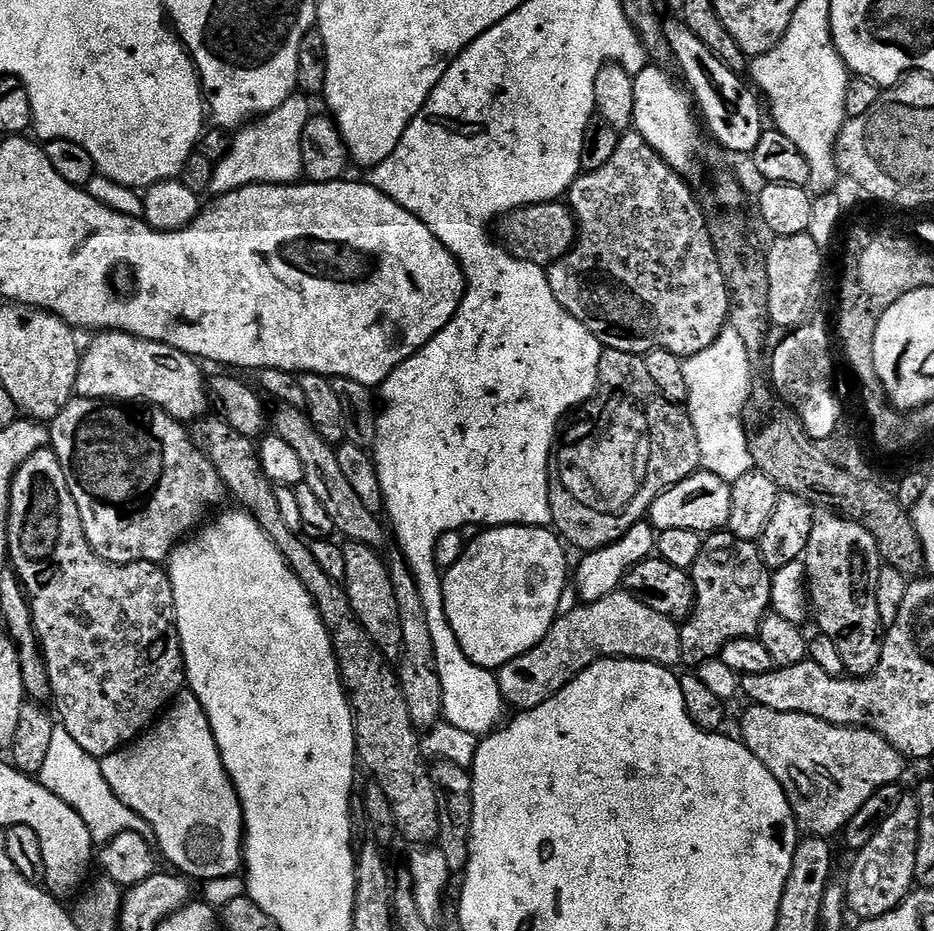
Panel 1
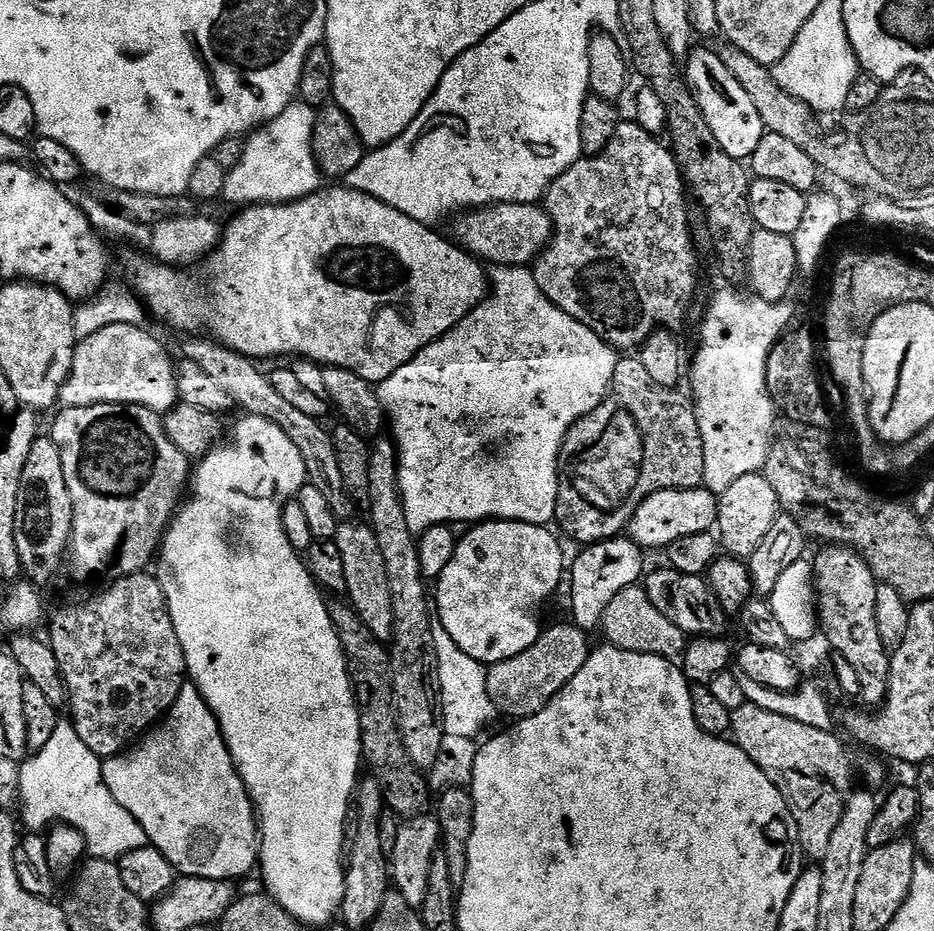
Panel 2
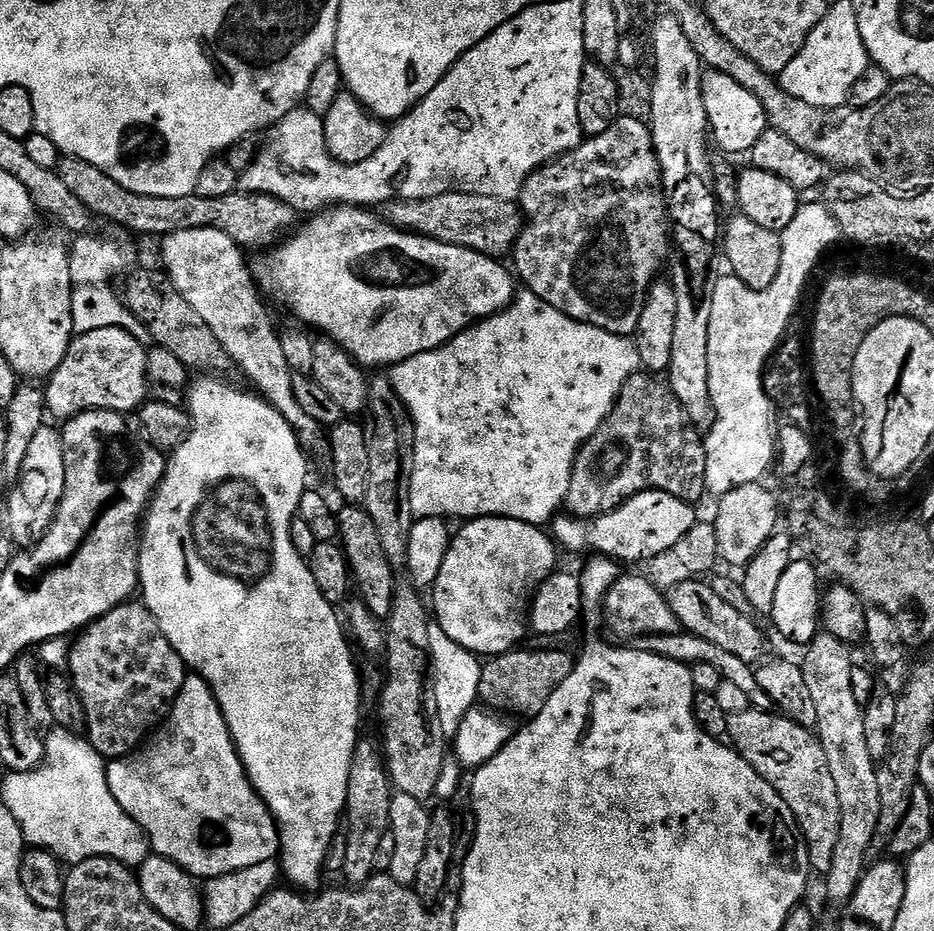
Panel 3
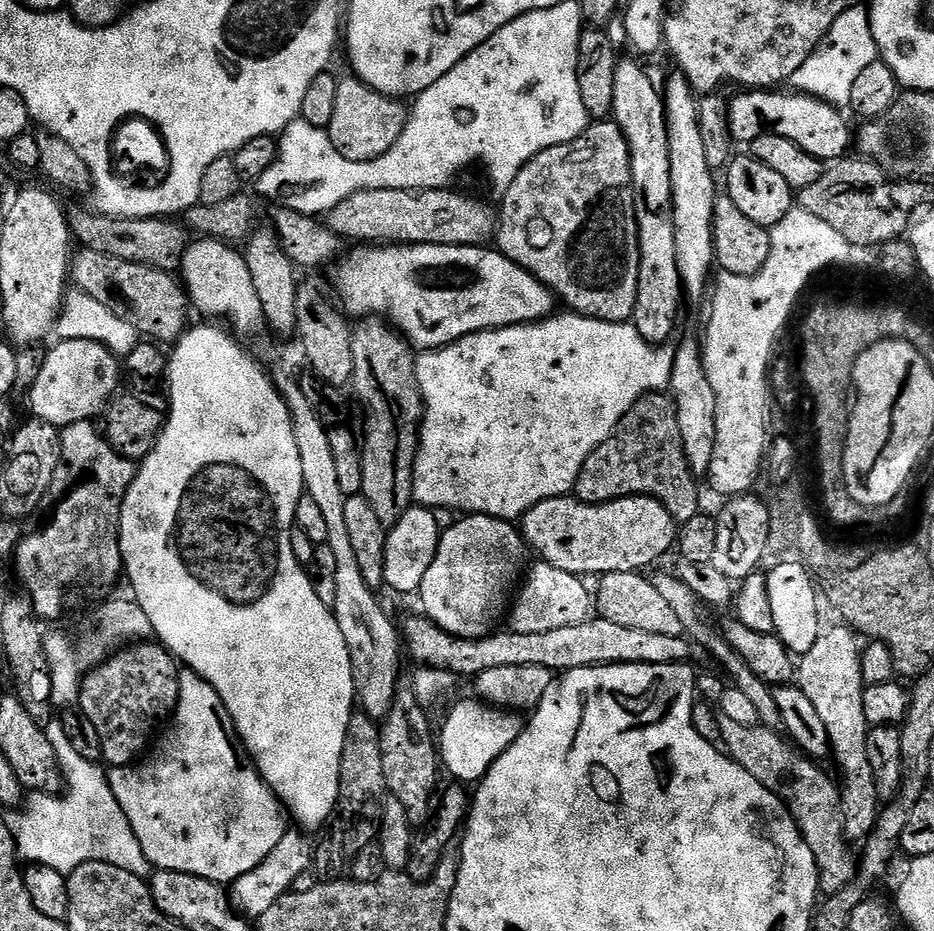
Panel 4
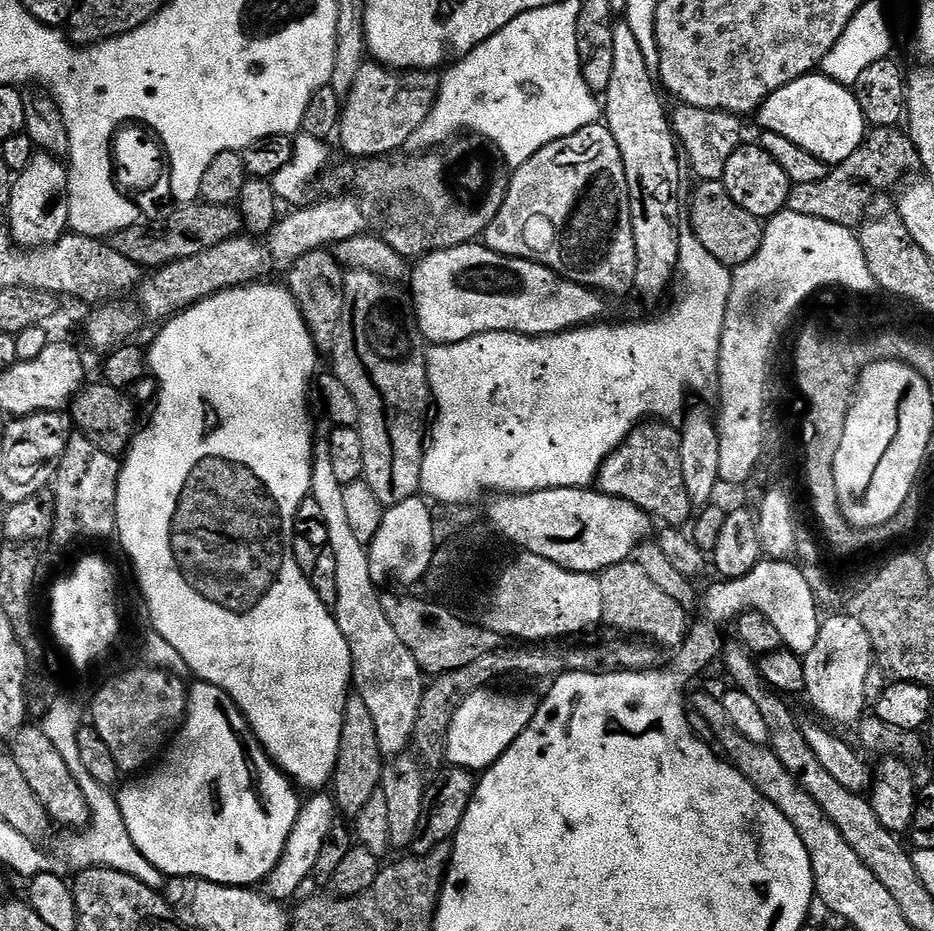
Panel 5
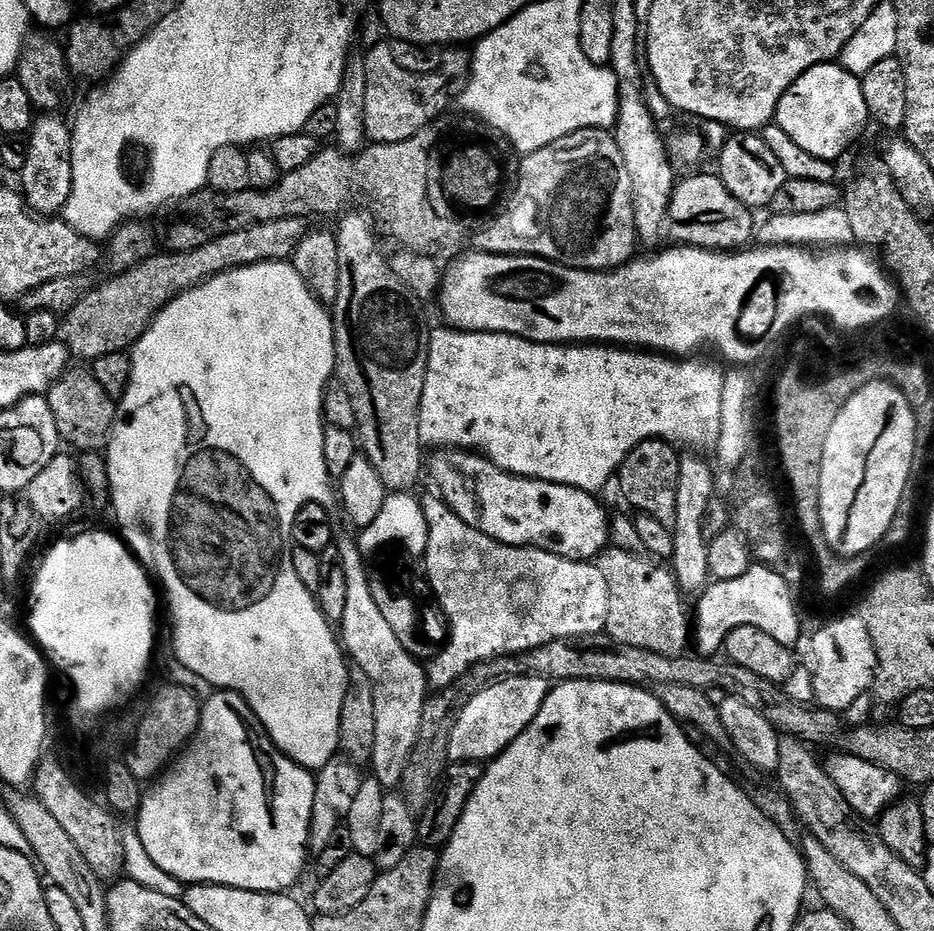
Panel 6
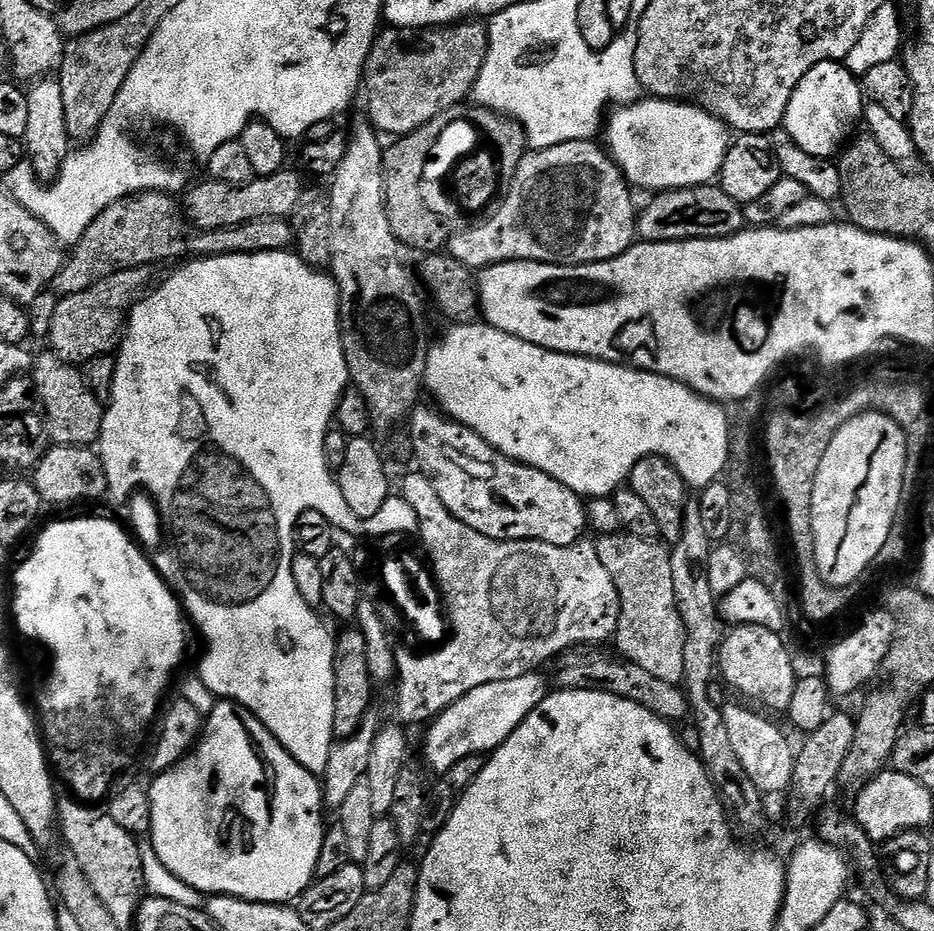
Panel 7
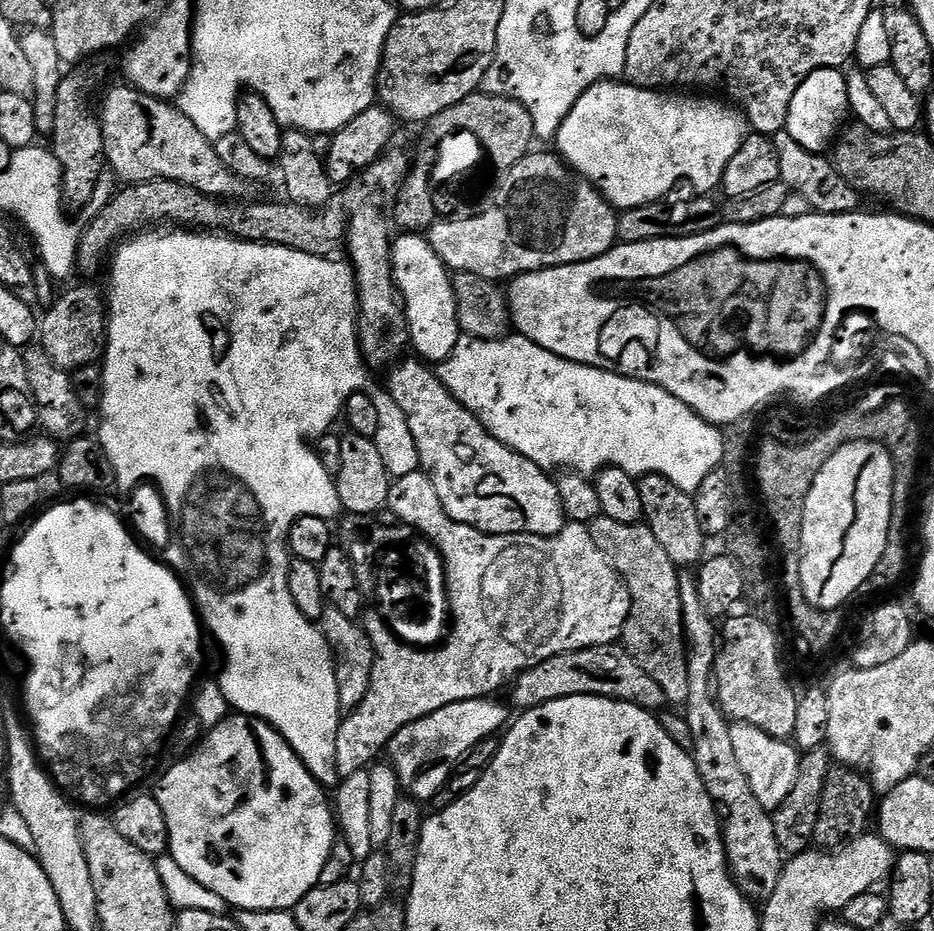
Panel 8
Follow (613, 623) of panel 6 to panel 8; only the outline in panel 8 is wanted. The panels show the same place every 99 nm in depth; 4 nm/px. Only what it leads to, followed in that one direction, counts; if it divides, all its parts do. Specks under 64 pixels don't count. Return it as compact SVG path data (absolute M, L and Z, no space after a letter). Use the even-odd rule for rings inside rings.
M599 515L588 525L594 542L612 561L616 572L628 586L632 599L628 621L624 627L622 646L662 686L664 699L669 705L683 706L690 694L688 673L688 645L684 638L680 578L676 564L670 562L666 550L654 538L647 523L627 524ZM677 704L677 705L674 705Z

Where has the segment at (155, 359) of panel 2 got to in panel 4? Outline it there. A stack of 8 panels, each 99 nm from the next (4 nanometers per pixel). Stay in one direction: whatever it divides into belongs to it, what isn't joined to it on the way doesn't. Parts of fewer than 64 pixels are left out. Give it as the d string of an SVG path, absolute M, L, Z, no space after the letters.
M60 340L52 349L47 349L38 378L34 378L31 388L27 389L31 415L53 424L58 430L99 417L117 395L120 372L122 376L121 361L105 344L89 340Z

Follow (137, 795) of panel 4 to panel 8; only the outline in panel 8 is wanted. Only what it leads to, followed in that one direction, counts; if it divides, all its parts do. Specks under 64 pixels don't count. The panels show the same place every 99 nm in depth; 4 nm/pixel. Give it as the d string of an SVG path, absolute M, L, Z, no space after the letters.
M229 714L225 717L220 724L214 725L213 728L207 729L206 735L191 749L192 752L185 760L180 760L164 777L160 780L160 789L155 789L154 795L157 802L162 806L162 814L166 814L166 826L168 827L168 852L174 858L174 862L178 862L178 866L182 866L182 870L186 870L186 874L190 874L190 878L194 878L194 882L202 882L202 886L206 886L206 890L214 890L214 894L220 895L226 903L233 909L240 912L282 912L285 910L295 909L296 903L311 888L315 888L320 883L320 875L322 874L322 866L326 866L326 858L330 858L330 850L336 845L338 839L338 825L334 819L334 808L324 795L326 795L325 789L319 784L318 781L310 774L310 770L306 770L306 766L298 758L298 754L292 749L289 744L284 741L284 737L276 731L275 728L269 726L264 720L257 720L254 716L245 716L243 714Z

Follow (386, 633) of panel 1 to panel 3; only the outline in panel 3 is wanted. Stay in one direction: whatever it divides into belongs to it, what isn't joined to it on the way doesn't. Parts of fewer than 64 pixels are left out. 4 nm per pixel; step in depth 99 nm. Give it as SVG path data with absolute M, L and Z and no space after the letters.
M344 506L344 509L339 509L338 519L338 540L348 559L355 591L360 591L359 599L375 616L387 618L394 602L398 579L396 580L397 573L390 566L390 558L386 558L386 553L382 550L382 541L378 529L374 527L374 518L370 518L370 514L362 506Z

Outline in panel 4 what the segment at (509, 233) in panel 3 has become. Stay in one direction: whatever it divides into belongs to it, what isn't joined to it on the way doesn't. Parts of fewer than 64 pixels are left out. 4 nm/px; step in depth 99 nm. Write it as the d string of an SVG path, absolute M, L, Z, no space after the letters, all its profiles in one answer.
M451 187L446 188L415 188L414 190L362 190L358 194L350 194L350 198L346 198L342 202L338 202L338 206L334 206L332 212L327 213L326 223L329 228L333 228L336 235L345 241L363 242L368 246L399 246L402 244L466 244L469 246L484 246L489 243L496 235L496 226L498 223L497 213L494 208L488 204L483 204L480 200L471 200L468 196L463 196L460 192L452 192Z

